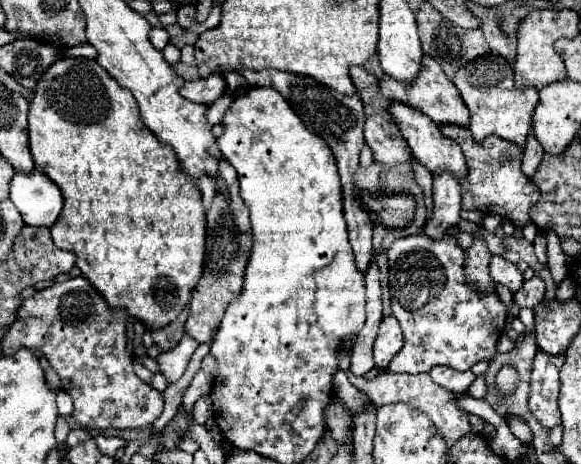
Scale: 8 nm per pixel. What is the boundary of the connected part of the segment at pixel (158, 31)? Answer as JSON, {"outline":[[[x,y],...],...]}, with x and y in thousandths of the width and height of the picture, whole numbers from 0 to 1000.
{"outline":[[[263,58],[260,88],[263,88],[263,97],[270,97],[274,106],[281,106],[281,101],[291,93],[291,71],[287,71],[281,58]]]}

